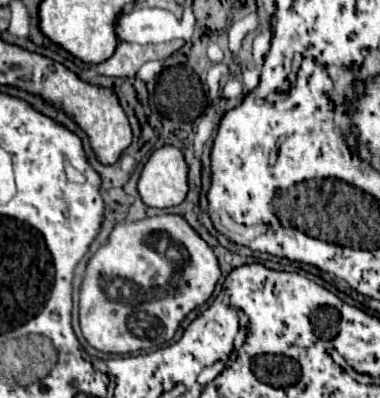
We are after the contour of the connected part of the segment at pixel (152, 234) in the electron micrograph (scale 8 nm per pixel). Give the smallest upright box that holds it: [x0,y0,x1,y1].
[78,214,220,354]

